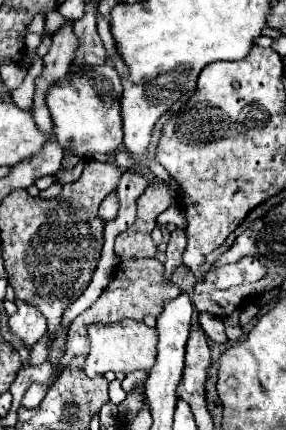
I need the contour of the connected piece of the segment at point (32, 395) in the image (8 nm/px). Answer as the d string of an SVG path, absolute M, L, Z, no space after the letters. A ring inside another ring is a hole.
M33 383L29 389L27 389L27 393L25 393L25 397L23 397L23 407L29 407L29 409L33 409L33 407L37 407L41 401L43 401L43 397L45 397L45 393L47 393L47 389L45 389L45 385L43 383Z

